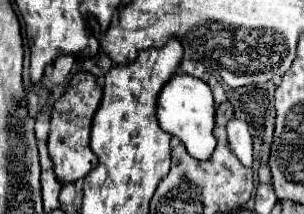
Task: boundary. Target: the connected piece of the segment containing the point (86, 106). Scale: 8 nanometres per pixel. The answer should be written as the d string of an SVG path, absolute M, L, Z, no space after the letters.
M77 72L65 90L65 94L53 104L51 112L51 132L49 132L49 156L55 164L55 174L59 182L77 182L85 178L93 166L97 166L97 156L89 148L89 130L91 130L91 120L93 114L101 102L101 88L93 74L89 72Z

